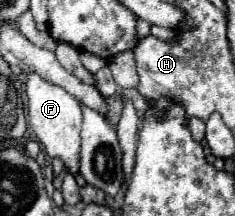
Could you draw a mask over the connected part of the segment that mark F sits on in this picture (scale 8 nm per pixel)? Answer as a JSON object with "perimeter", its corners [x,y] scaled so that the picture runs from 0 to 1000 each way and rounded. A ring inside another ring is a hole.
{"perimeter":[[[153,333],[111,343],[111,444],[119,444],[119,574],[170,667],[187,667],[204,722],[247,722],[281,778],[323,806],[340,769],[340,583],[349,509],[340,472],[272,426],[272,407],[179,370]]]}

